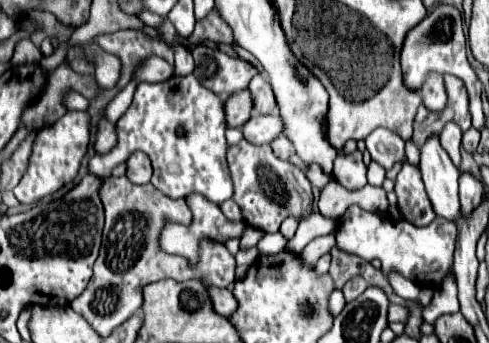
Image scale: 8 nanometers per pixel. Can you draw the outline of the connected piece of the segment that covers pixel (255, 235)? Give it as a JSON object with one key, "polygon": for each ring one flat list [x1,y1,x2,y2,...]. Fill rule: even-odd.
{"polygon":[[246,225,246,229,242,239,240,240,240,248,247,249,257,245,259,240,264,236,264,232,259,229,254,229]]}

